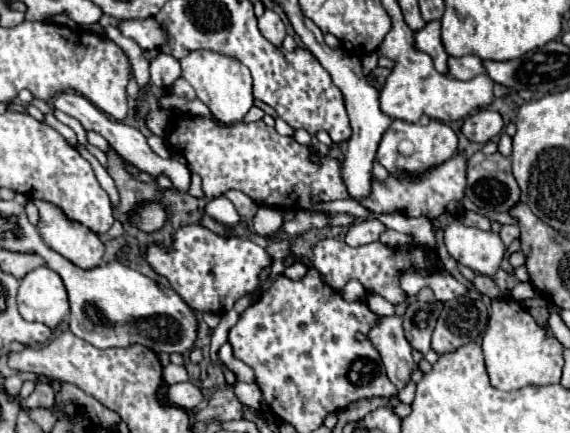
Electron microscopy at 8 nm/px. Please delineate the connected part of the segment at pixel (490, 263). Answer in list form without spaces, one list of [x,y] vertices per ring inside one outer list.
[[[452,221],[444,229],[444,243],[448,253],[458,263],[488,277],[498,271],[506,251],[500,235],[476,227],[466,227],[460,221]]]

